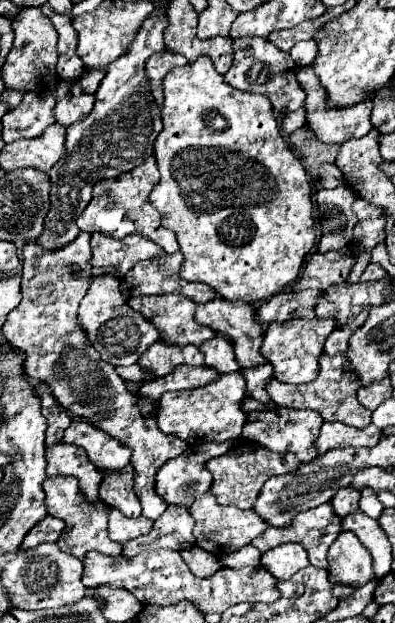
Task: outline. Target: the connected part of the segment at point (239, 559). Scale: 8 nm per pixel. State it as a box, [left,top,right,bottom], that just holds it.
[221,546,261,568]

